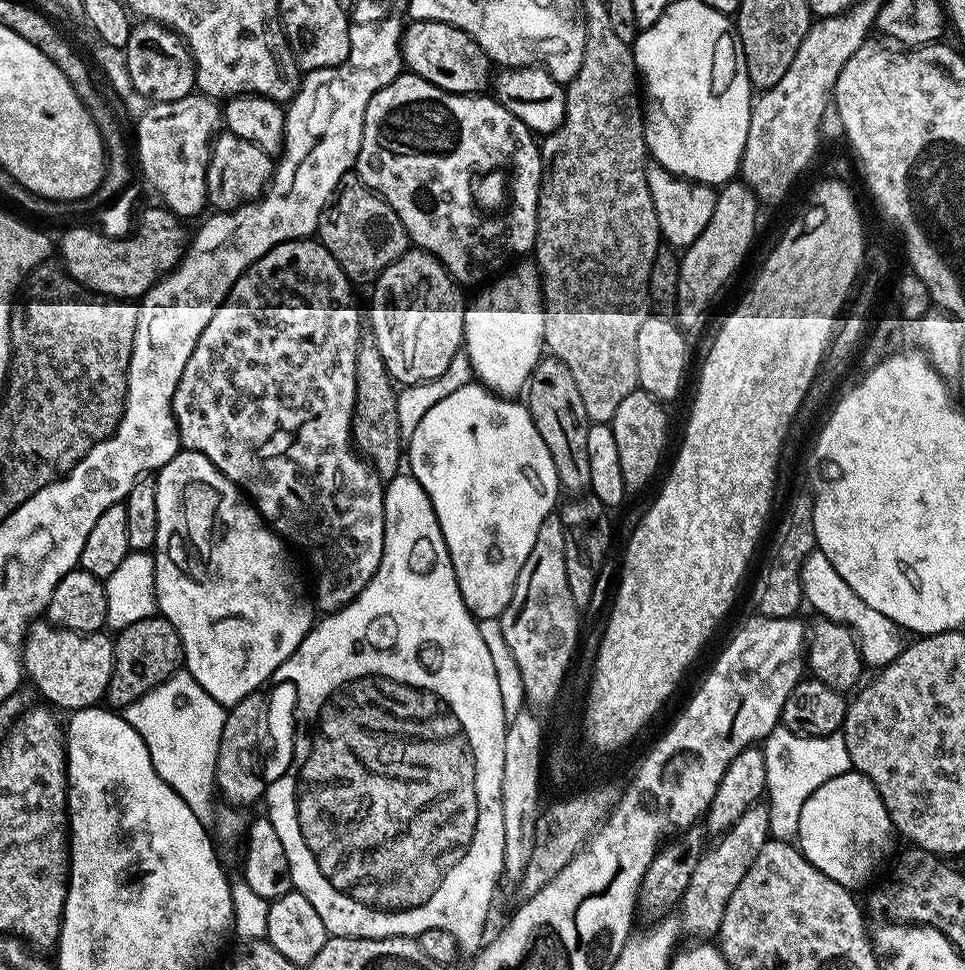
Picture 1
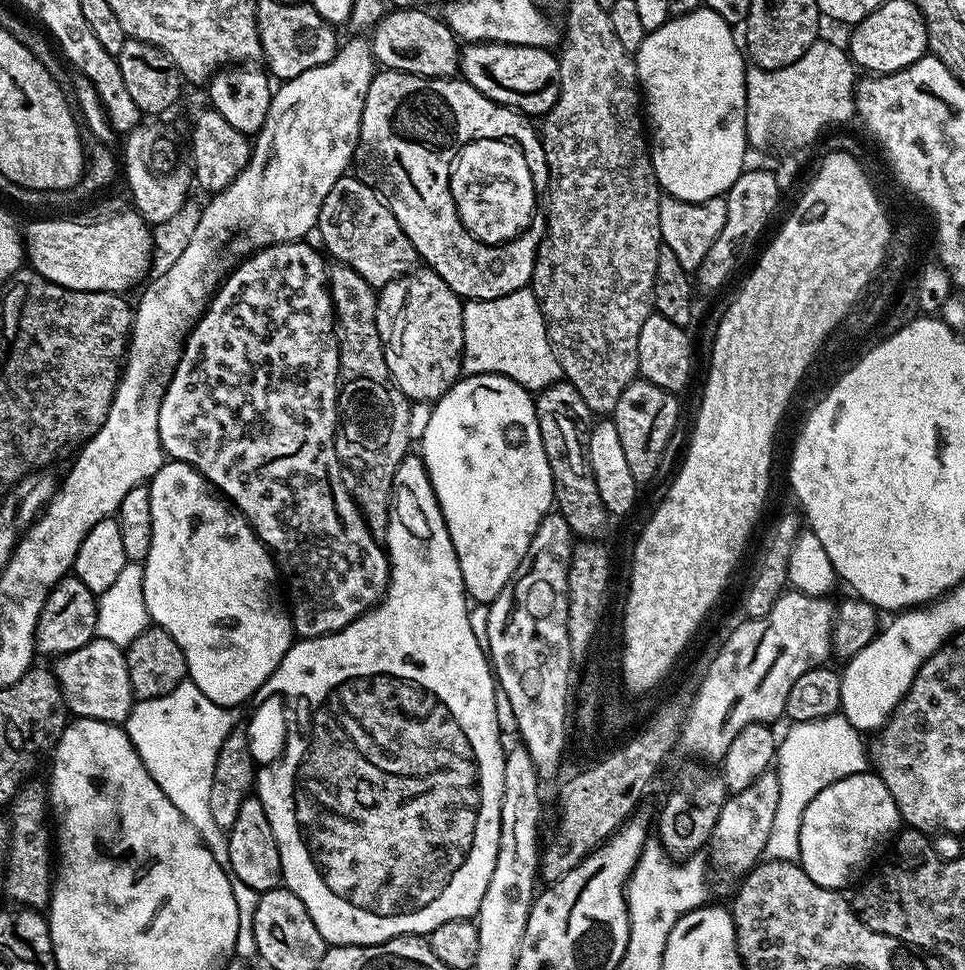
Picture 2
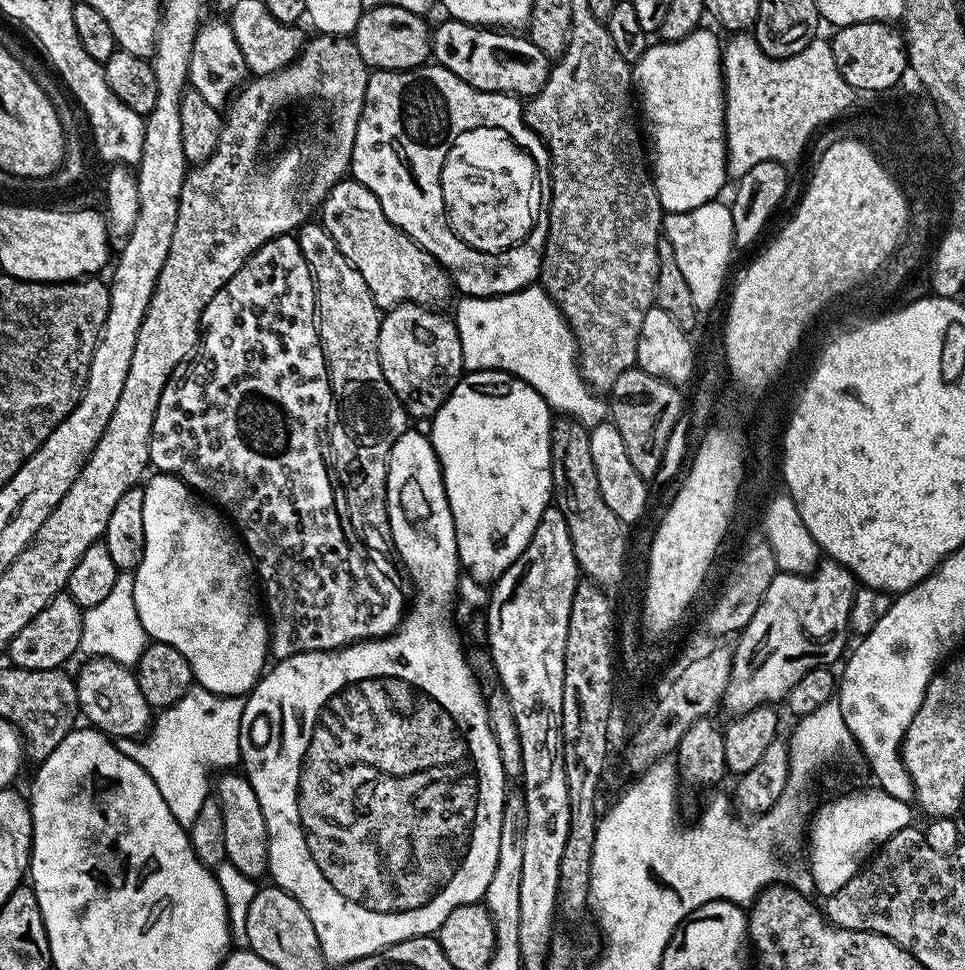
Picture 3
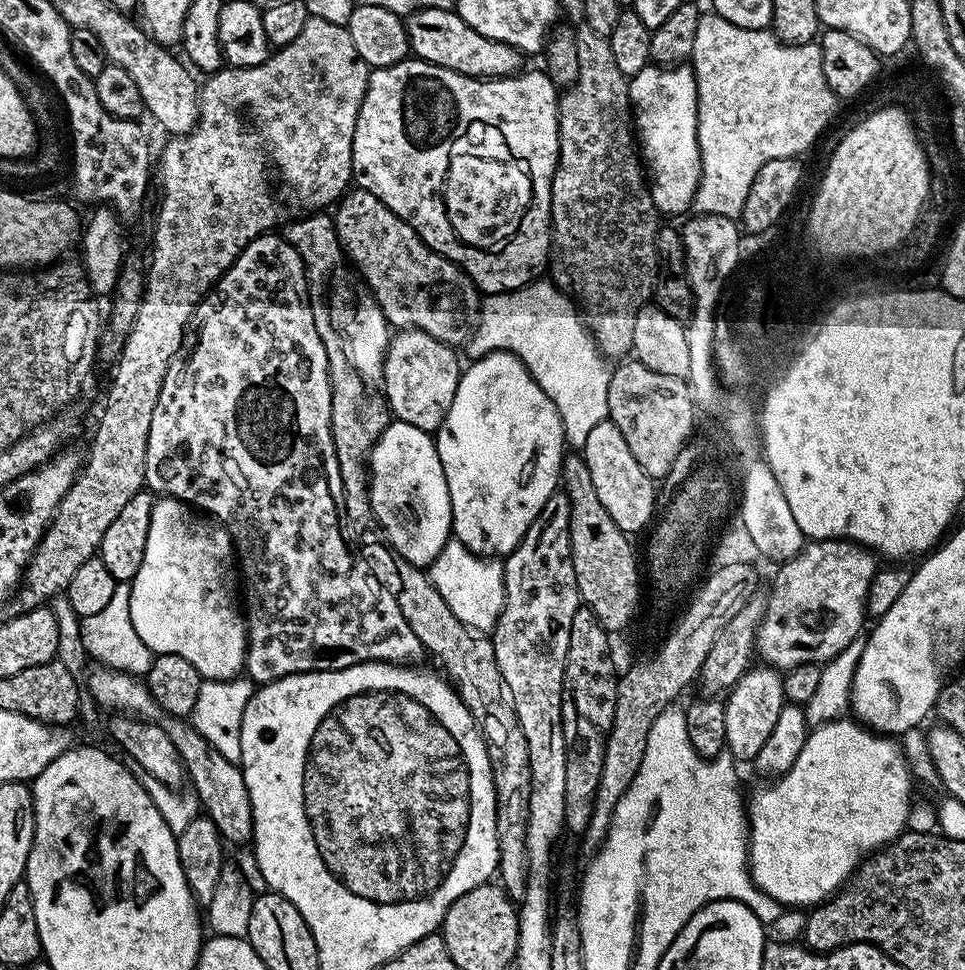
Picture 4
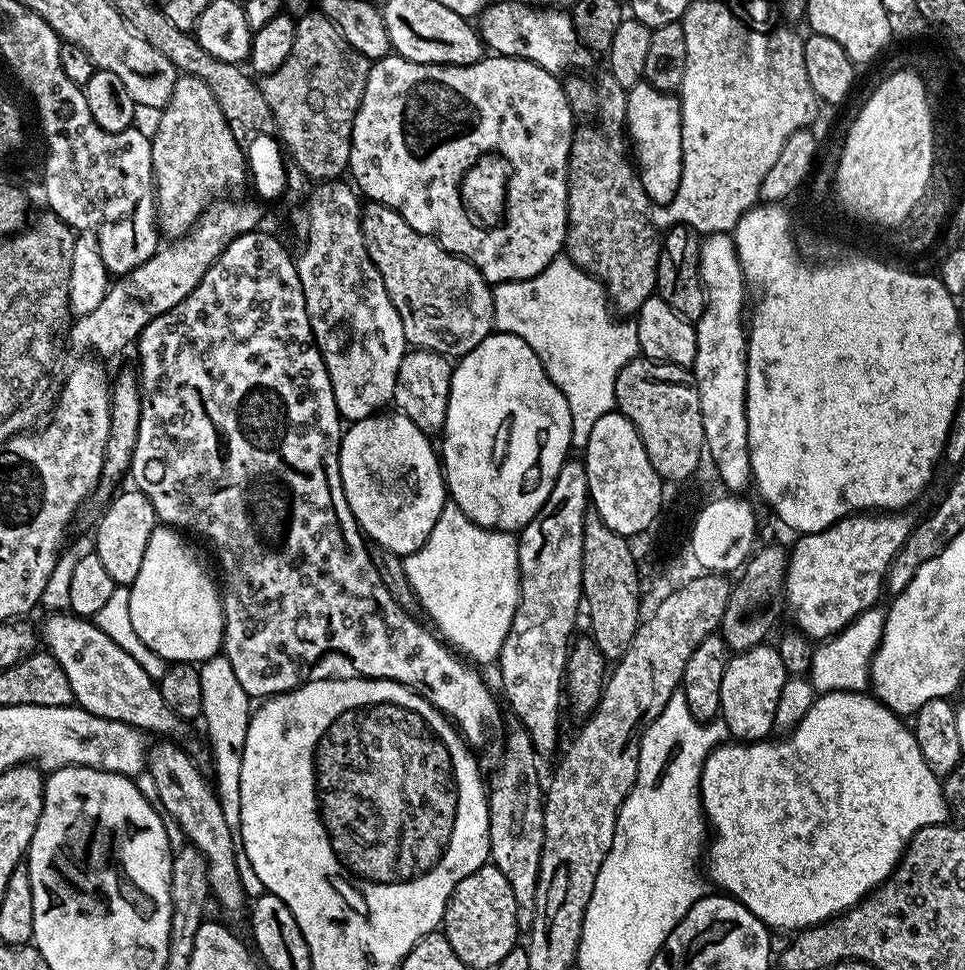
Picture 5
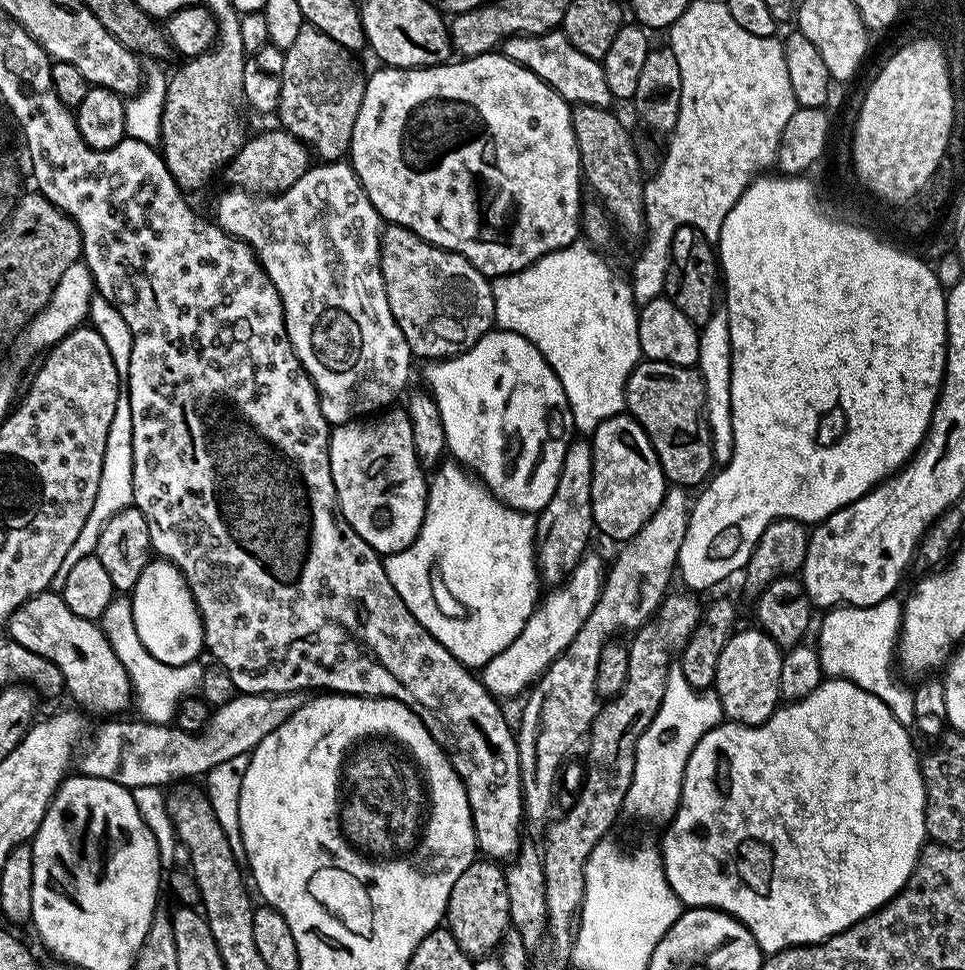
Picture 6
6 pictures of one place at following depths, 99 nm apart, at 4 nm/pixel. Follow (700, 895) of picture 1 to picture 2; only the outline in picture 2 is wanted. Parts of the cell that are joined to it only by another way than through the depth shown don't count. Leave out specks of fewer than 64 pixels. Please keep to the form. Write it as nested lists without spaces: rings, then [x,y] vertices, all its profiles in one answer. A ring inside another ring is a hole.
[[[775,771],[763,772],[746,790],[733,792],[718,814],[718,826],[714,826],[710,841],[710,864],[724,876],[743,877],[751,868],[761,863],[770,842],[770,830],[774,830],[774,814],[778,814],[780,783]]]

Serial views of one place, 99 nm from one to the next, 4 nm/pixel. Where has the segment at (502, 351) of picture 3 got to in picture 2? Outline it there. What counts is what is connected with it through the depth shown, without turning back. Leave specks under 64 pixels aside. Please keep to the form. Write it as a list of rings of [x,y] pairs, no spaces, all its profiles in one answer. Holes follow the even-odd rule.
[[[531,290],[511,292],[509,296],[497,300],[467,301],[462,314],[462,338],[468,346],[468,368],[472,368],[472,376],[496,372],[518,382],[533,394],[539,394],[543,388],[548,388],[561,379],[560,363],[556,351],[552,349],[548,327],[544,325],[544,315],[540,313],[540,303]]]

